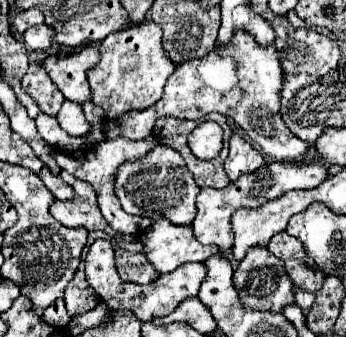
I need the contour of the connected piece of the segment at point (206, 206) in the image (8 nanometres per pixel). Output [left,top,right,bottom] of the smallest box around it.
[193,162,329,252]

